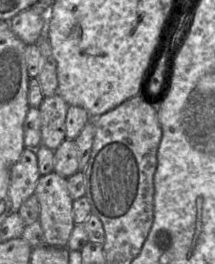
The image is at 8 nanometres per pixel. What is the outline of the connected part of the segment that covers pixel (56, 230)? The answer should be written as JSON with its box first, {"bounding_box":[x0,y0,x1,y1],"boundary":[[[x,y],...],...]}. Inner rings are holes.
{"bounding_box":[34,171,75,247],"boundary":[[[53,171],[40,177],[34,192],[40,204],[38,222],[42,227],[46,245],[51,247],[67,247],[67,243],[75,226],[73,200],[68,192],[67,179]]]}

